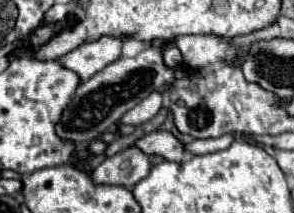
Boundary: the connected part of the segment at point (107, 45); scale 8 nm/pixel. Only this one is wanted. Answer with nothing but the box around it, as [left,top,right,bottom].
[58,37,126,81]

